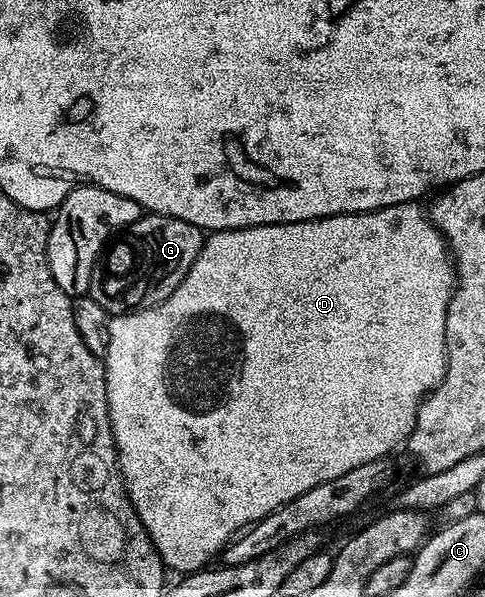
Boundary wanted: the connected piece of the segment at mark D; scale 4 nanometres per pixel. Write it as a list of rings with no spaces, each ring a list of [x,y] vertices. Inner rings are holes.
[[[419,203],[395,204],[379,208],[373,212],[351,212],[345,216],[319,216],[317,220],[303,220],[302,222],[290,222],[289,224],[263,224],[253,228],[235,228],[225,232],[211,233],[205,239],[202,250],[198,258],[194,258],[194,266],[182,278],[182,282],[161,302],[149,308],[139,307],[135,310],[121,311],[119,316],[109,319],[110,326],[110,346],[108,353],[102,358],[104,366],[104,377],[106,378],[106,398],[108,399],[108,417],[112,427],[112,437],[116,443],[116,458],[120,462],[120,476],[124,480],[124,489],[128,491],[128,497],[132,500],[134,510],[142,522],[142,526],[148,531],[149,538],[154,542],[161,560],[169,569],[172,568],[176,574],[191,574],[203,569],[209,563],[211,556],[219,557],[224,551],[224,545],[237,535],[241,530],[254,525],[270,515],[276,508],[282,507],[300,494],[305,494],[319,483],[328,482],[332,478],[341,477],[342,474],[349,473],[356,466],[362,466],[366,462],[383,460],[388,456],[387,452],[401,447],[396,441],[396,436],[401,436],[407,441],[408,435],[414,430],[416,425],[416,415],[420,409],[420,401],[416,392],[427,396],[432,389],[437,388],[440,380],[444,377],[444,367],[448,361],[444,356],[444,335],[446,334],[446,314],[450,306],[452,292],[456,288],[456,270],[452,263],[452,258],[448,250],[448,245],[444,242],[444,236],[432,225],[431,215],[427,211],[420,209]]]

